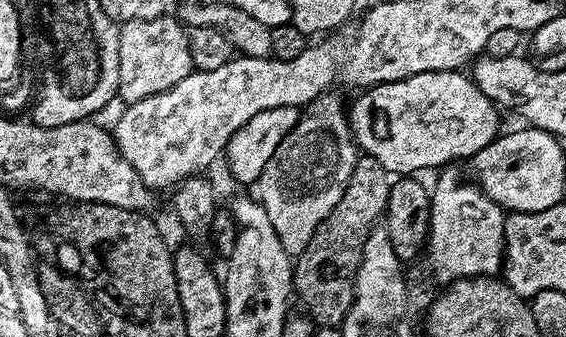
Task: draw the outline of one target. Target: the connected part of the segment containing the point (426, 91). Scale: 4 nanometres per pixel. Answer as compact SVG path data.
M458 70L419 73L403 80L370 86L353 101L359 105L359 109L383 109L387 125L395 125L395 129L427 129L427 161L431 161L433 171L455 163L457 159L474 157L477 151L495 140L501 131L498 106L492 104L470 76L465 77L463 74Z

